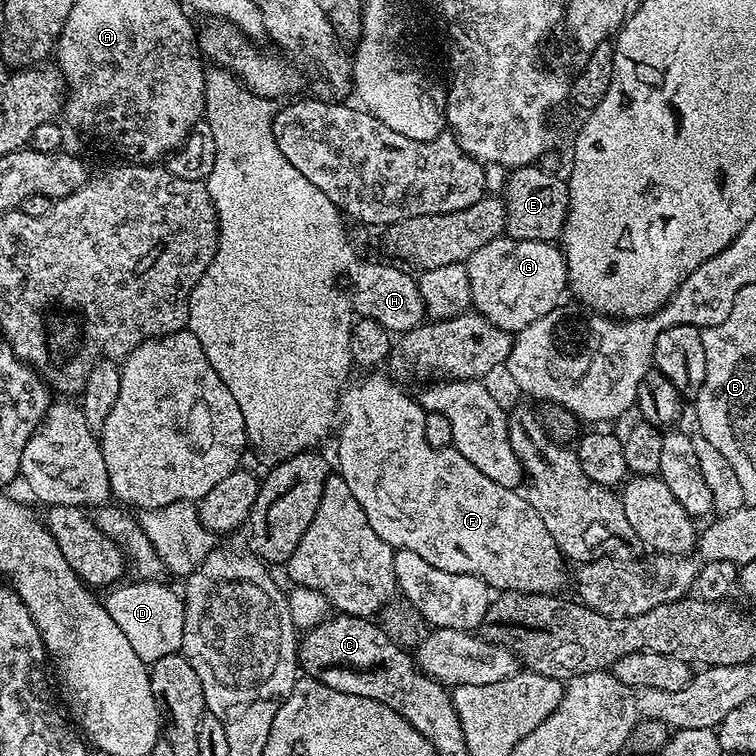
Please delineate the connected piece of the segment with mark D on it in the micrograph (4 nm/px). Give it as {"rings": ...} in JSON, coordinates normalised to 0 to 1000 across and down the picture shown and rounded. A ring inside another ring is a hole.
{"rings":[[[180,767],[160,771],[149,776],[136,790],[138,804],[151,817],[156,833],[167,839],[172,854],[177,854],[177,865],[188,870],[194,880],[201,880],[209,870],[231,868],[241,854],[241,833],[243,832],[243,796],[237,782],[221,778],[212,767]]]}

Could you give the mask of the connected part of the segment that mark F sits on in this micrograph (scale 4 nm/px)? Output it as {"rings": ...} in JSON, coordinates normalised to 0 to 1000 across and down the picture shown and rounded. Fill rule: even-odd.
{"rings":[[[497,495],[483,496],[487,499],[474,504],[472,508],[462,507],[451,522],[447,536],[450,578],[444,582],[444,614],[450,618],[446,619],[447,627],[458,638],[458,643],[463,643],[463,653],[468,653],[468,659],[474,659],[474,669],[479,669],[479,675],[484,675],[484,685],[489,690],[489,696],[495,696],[495,706],[500,706],[500,712],[505,712],[505,717],[511,717],[521,728],[526,725],[548,728],[548,733],[563,738],[563,743],[569,743],[569,749],[579,749],[579,754],[595,754],[595,759],[627,759],[661,783],[745,784],[747,782],[746,771],[750,767],[753,771],[754,767],[754,757],[751,762],[750,754],[746,753],[747,737],[733,717],[733,712],[728,712],[728,701],[722,701],[722,690],[717,690],[717,685],[712,685],[712,675],[706,675],[697,655],[689,653],[681,646],[659,643],[659,638],[643,632],[643,627],[638,627],[638,622],[630,620],[619,607],[611,606],[611,601],[603,593],[597,590],[575,593],[566,583],[566,561],[560,556],[562,552],[558,549],[554,533],[546,525],[544,529],[526,509],[517,508],[505,497],[492,496]]]}

